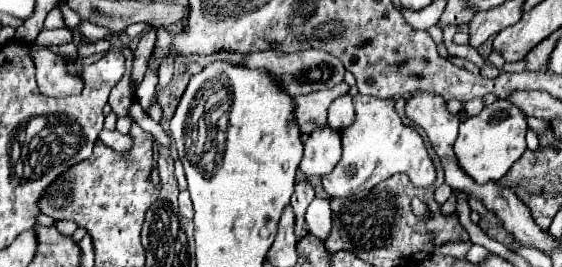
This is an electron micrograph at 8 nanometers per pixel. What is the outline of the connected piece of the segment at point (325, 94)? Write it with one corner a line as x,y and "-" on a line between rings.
340,83
338,87
326,89
326,91
316,91
314,95
302,95
296,97
298,101
298,123
302,127
302,133
312,133
318,127
328,125
328,107
334,99
340,95
346,95
350,91
348,83

